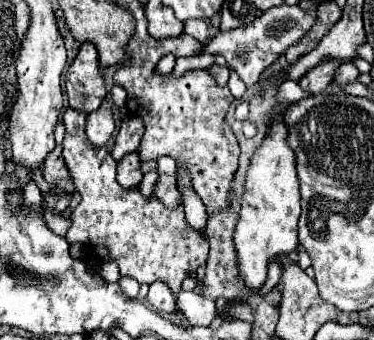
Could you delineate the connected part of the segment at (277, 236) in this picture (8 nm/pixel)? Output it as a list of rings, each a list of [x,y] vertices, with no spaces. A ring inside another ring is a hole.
[[[274,123],[250,161],[242,211],[234,231],[238,279],[244,283],[248,295],[260,295],[272,259],[288,255],[290,251],[298,249],[300,245],[298,217],[300,217],[300,193],[296,179],[296,157],[294,151],[286,145],[284,125]]]

